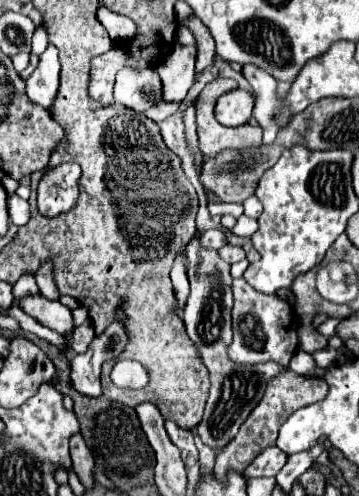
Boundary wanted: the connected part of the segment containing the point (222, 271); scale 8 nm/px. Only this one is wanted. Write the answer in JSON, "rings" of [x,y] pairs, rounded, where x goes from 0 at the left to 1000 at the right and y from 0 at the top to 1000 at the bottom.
{"rings":[[[557,468],[546,472],[546,480],[529,488],[529,496],[518,504],[529,597],[507,625],[507,641],[513,641],[529,685],[552,702],[557,722],[585,750],[585,770],[591,770],[568,843],[552,855],[552,879],[574,899],[585,899],[596,911],[607,911],[663,875],[663,863],[680,855],[685,839],[702,831],[702,823],[719,815],[719,806],[730,806],[730,790],[741,786],[747,766],[786,738],[780,734],[669,738],[635,722],[630,702],[646,690],[646,609],[652,609],[641,532],[618,528],[602,504],[557,500],[552,480],[557,480]]]}

